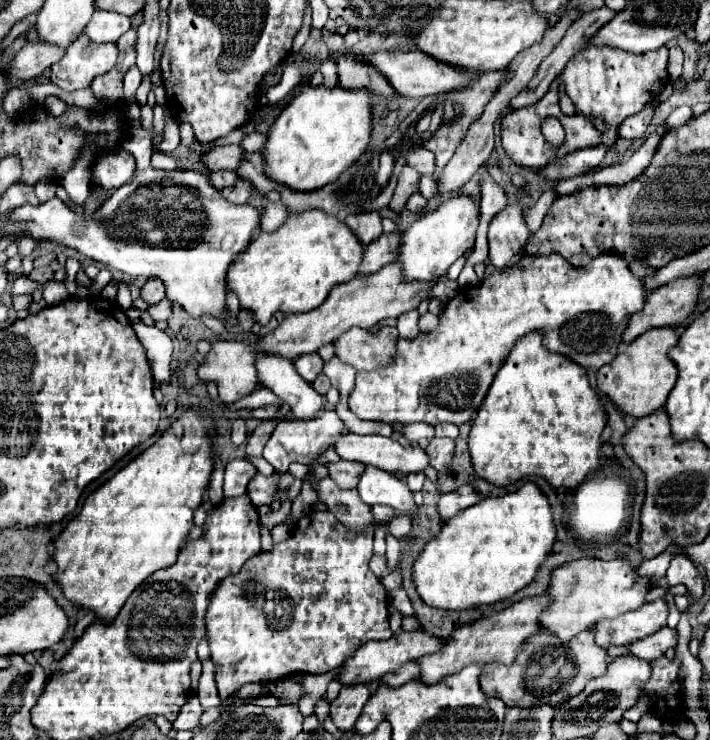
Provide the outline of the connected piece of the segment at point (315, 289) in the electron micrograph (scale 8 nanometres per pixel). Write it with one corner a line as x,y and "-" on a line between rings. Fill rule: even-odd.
307,210
301,214
291,214
275,232
259,232
257,238
249,242
249,248
231,264
227,270
227,290
235,292
243,310
253,312
253,320
265,326
273,312
295,314
307,312
323,304
333,286
351,280
357,274
357,266
363,258
363,244
355,234
339,222
335,216
329,216
321,210

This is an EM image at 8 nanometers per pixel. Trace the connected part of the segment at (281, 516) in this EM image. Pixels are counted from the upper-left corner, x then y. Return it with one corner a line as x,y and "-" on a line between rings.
283,502
279,511
276,511
270,515
260,515
260,523
272,529
275,524
285,521
289,514
289,504

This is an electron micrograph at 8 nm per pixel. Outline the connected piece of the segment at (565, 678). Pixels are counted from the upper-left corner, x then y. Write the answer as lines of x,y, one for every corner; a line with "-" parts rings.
587,630
577,638
571,638
567,644
563,644
555,636
541,632
525,640
513,664
509,666
497,662
485,664
479,674
479,686
487,696
503,698
507,706
519,706
519,708
539,706
539,704
559,706
559,702
575,696
589,680
599,678
605,672
607,664
609,664
607,652
605,648
595,644
593,630

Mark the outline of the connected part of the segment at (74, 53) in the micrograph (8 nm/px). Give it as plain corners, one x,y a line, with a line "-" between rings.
79,36
65,56
51,66
51,82
65,92
81,90
91,84
95,76
109,72
117,62
115,44
93,44
87,36

